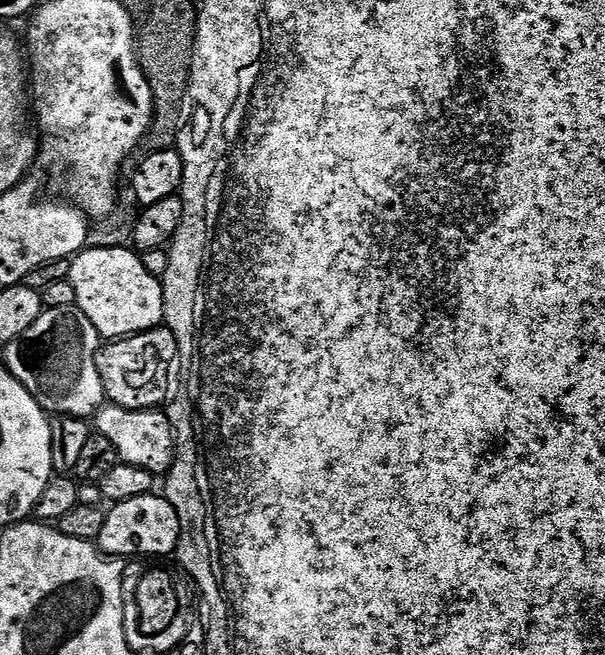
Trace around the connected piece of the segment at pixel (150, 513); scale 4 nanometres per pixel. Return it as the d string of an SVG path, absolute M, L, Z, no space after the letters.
M154 492L148 493L146 495L141 496L140 498L132 498L127 502L122 502L120 504L113 505L107 512L105 522L102 526L102 530L96 539L97 548L107 557L109 558L124 558L120 556L166 556L173 555L176 551L177 543L180 540L180 530L181 524L178 522L178 514L177 511L174 510L173 506L170 505L170 502L165 499L162 494L157 494Z

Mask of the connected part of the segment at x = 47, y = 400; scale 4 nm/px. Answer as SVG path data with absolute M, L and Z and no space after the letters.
M77 306L45 307L38 322L34 322L34 326L30 326L30 330L26 330L26 334L22 334L22 338L14 338L14 342L10 342L10 346L3 349L2 360L7 364L10 374L14 374L14 378L18 378L18 382L22 382L22 386L26 386L26 390L30 390L30 394L34 394L38 406L42 406L45 412L53 417L92 418L100 411L106 400L102 378L98 374L96 365L96 353L100 351L101 347L102 337L94 328L94 323L90 322L80 308Z

